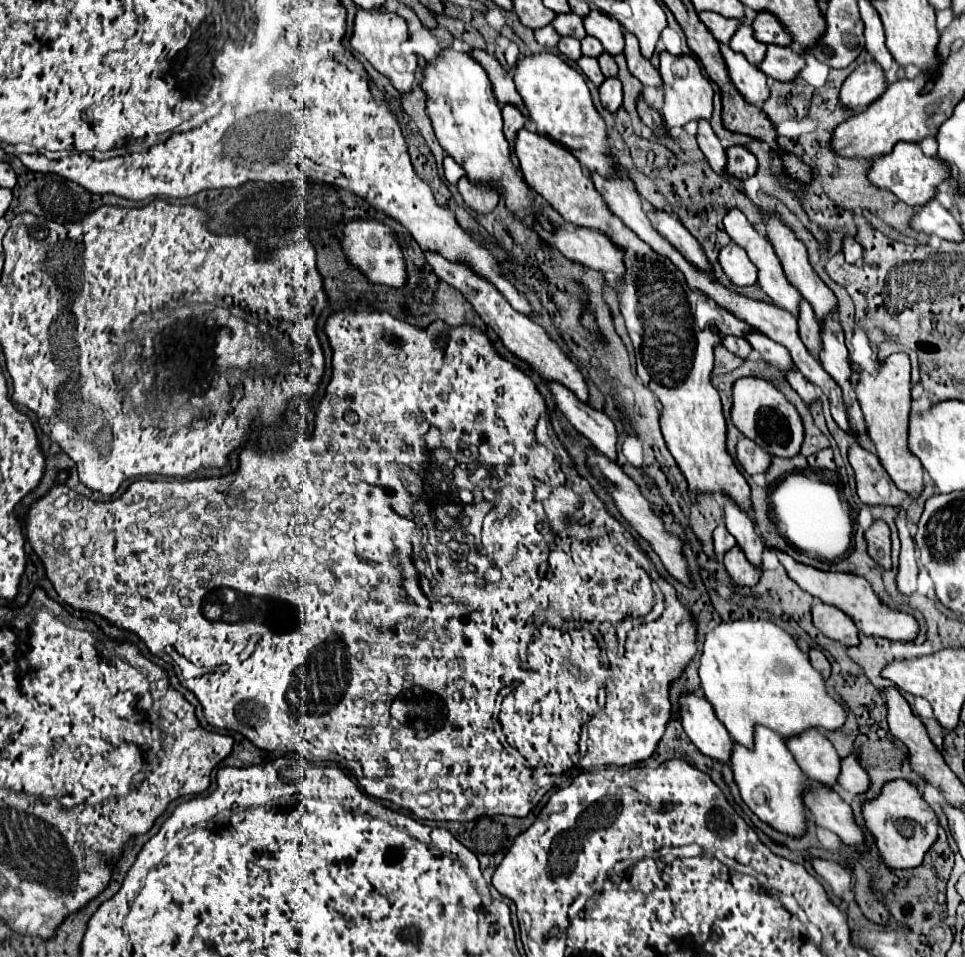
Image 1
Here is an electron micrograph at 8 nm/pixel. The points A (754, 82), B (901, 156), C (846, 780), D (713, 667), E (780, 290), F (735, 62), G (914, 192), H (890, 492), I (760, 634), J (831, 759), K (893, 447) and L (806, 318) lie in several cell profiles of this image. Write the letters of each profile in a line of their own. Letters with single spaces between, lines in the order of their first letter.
A F
B G
C
D I
E
H
J
K
L

